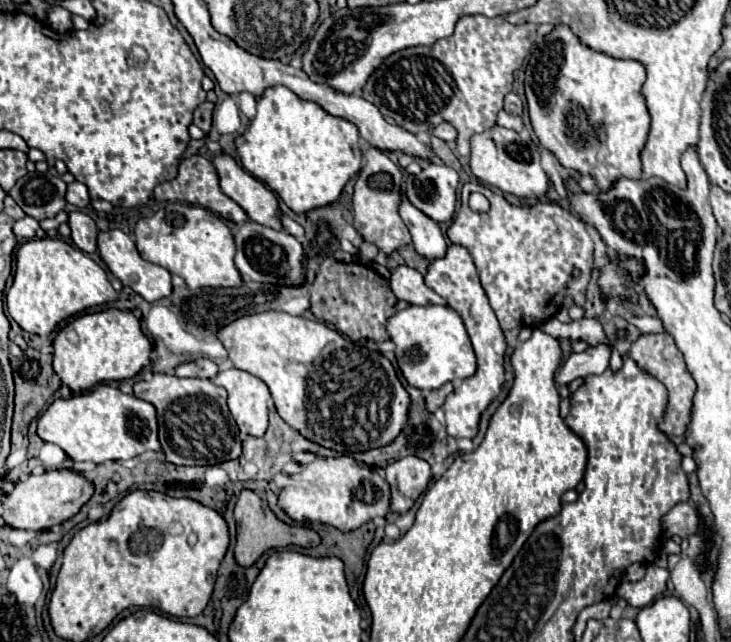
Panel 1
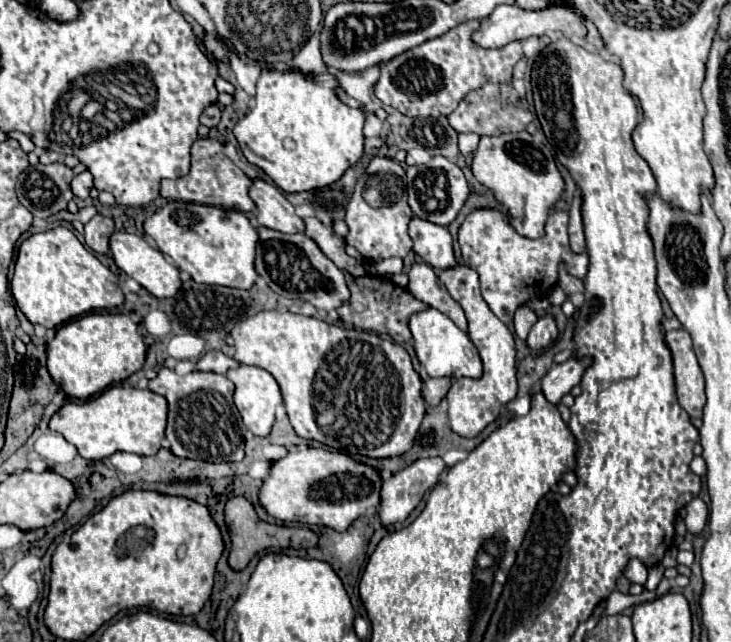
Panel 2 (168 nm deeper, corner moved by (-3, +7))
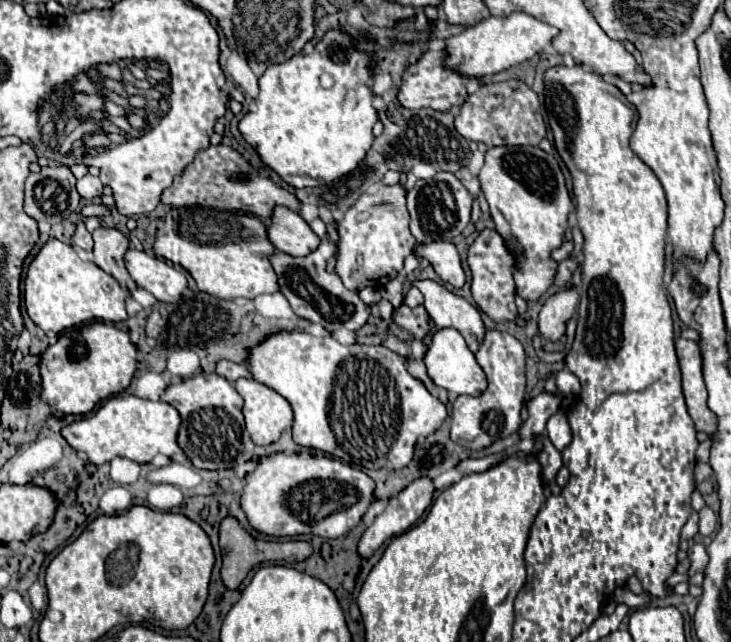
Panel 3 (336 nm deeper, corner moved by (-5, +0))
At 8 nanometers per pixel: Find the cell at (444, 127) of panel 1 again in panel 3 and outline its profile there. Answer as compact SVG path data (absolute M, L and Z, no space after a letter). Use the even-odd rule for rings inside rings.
M519 80L495 82L477 88L459 114L455 116L455 128L461 136L473 142L483 142L491 146L537 146L541 138L545 138L545 122L539 110L537 94Z

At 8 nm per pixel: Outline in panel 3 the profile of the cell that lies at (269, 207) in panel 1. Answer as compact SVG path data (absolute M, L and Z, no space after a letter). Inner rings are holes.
M285 206L273 208L267 234L269 234L269 242L277 250L291 256L305 256L319 246L319 238L309 228L309 224L297 212Z

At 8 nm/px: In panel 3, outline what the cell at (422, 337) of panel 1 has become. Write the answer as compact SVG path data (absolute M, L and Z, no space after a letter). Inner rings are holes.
M439 328L433 334L431 344L429 344L427 352L425 352L425 366L427 366L427 374L431 376L431 380L437 386L445 388L447 392L479 396L487 388L485 372L481 370L481 366L475 360L475 354L467 348L463 336L455 328Z

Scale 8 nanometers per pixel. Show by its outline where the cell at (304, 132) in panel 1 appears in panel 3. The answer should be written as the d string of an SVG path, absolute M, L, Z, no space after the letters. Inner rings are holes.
M331 30L317 42L313 54L293 56L285 64L269 66L259 78L259 96L255 98L255 112L245 114L239 120L239 132L247 144L259 154L261 162L277 172L283 182L293 188L329 184L349 174L365 158L365 152L373 144L371 128L377 122L377 110L373 108L375 94L365 84L373 76L367 68L371 64L365 52L351 46L351 40L341 30Z

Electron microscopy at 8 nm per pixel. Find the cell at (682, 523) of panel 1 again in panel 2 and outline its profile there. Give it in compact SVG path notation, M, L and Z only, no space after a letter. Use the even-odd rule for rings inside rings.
M693 499L691 503L687 503L687 517L685 517L685 525L687 525L687 531L691 535L697 535L703 531L705 523L707 523L707 517L709 517L709 509L707 505L703 503L703 499Z

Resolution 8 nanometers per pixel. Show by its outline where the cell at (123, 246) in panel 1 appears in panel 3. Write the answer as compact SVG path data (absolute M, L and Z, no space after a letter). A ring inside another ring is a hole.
M135 248L125 252L125 266L139 288L165 304L177 302L187 286L187 278L171 262Z

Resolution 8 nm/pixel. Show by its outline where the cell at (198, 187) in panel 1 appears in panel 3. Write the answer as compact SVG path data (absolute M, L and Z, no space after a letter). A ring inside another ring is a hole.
M225 144L201 150L195 156L195 160L187 166L187 170L181 176L177 176L169 188L165 188L165 192L161 194L161 202L177 208L203 206L215 210L237 210L259 218L269 218L273 206L277 204L283 204L295 212L299 210L299 200L291 192L279 188L269 178L263 178L241 158L239 152Z

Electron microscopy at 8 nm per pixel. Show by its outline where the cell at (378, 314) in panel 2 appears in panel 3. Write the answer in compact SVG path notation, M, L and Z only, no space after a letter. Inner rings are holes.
M401 304L397 310L395 310L395 316L393 316L393 322L389 324L391 330L395 328L403 328L407 330L413 338L417 340L423 340L429 330L431 330L431 318L427 314L427 310L423 306L417 306L417 308L409 308L405 304Z

